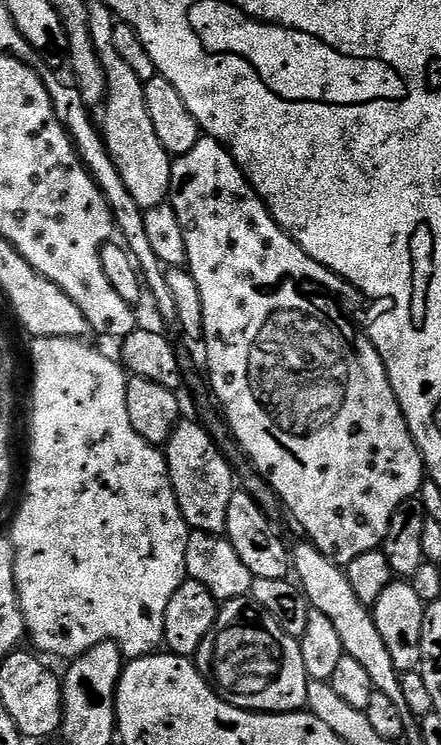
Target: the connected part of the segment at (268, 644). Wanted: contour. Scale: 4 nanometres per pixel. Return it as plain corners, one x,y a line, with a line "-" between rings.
229,600
217,611
216,621
206,634
202,646
194,657
196,669
204,673
205,677
214,685
217,693
228,704
233,704
235,708
244,708
248,712
299,712
308,702
308,682
306,666
302,662
302,650
297,637
287,636
268,617
267,614
254,616
248,622
240,620
240,600

